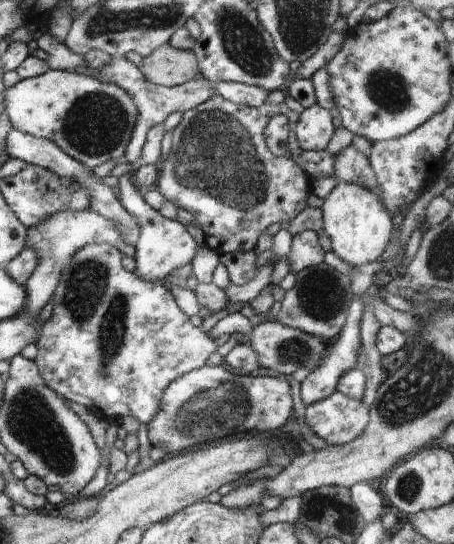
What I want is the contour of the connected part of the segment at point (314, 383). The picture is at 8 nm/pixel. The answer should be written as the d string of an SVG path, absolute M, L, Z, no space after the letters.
M361 295L353 296L348 305L348 318L346 324L338 335L337 341L331 345L327 345L326 355L321 363L313 371L309 372L307 377L301 382L300 392L303 403L308 406L326 397L329 397L336 391L339 379L346 371L353 367L357 367L358 363L358 349L361 348L361 337L359 335L359 321L362 312L364 311L364 303Z

